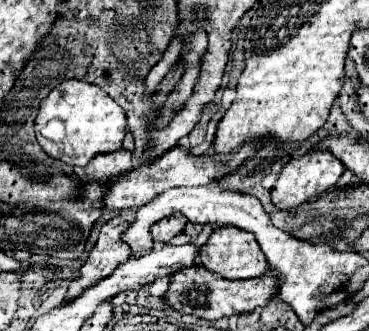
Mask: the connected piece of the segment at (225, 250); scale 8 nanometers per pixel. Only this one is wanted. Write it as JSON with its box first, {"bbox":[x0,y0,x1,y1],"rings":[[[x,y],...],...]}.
{"bbox":[199,228,269,280],"rings":[[[215,228],[209,240],[199,248],[199,256],[207,270],[217,272],[227,280],[257,278],[269,270],[255,236],[251,236],[251,232],[243,232],[241,228]]]}

